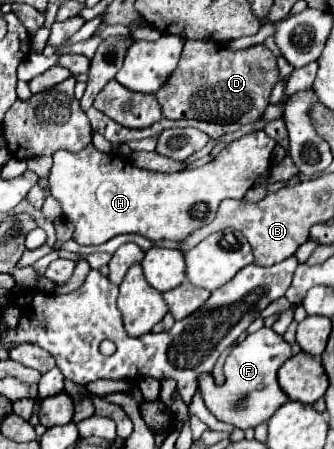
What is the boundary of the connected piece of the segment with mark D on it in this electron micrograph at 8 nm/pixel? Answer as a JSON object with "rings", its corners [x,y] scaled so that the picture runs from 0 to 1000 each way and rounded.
{"rings":[[[557,91],[527,158],[503,171],[503,180],[473,198],[467,220],[485,234],[485,256],[497,265],[599,265],[629,274],[754,274],[772,269],[790,238],[802,234],[808,203],[832,180],[832,145],[826,127],[802,105],[760,100],[725,114],[695,109],[635,109],[617,91]]]}

